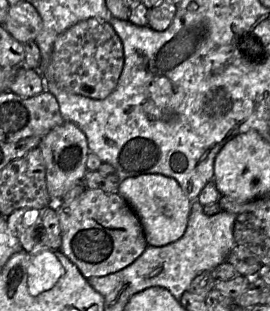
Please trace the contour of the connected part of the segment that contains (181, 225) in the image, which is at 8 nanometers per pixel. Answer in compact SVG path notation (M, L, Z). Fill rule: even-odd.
M158 174L130 177L119 180L116 191L140 219L148 246L166 246L178 241L185 234L192 201L184 194L175 179Z

